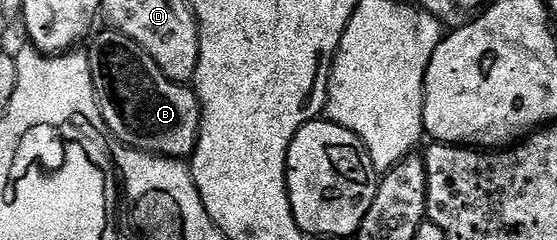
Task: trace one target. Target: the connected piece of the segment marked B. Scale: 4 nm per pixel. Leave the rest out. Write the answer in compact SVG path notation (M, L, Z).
M111 27L105 30L91 38L92 46L87 46L86 52L100 114L109 133L117 141L143 153L191 158L200 138L200 101L195 88L171 81L130 35L122 35Z

